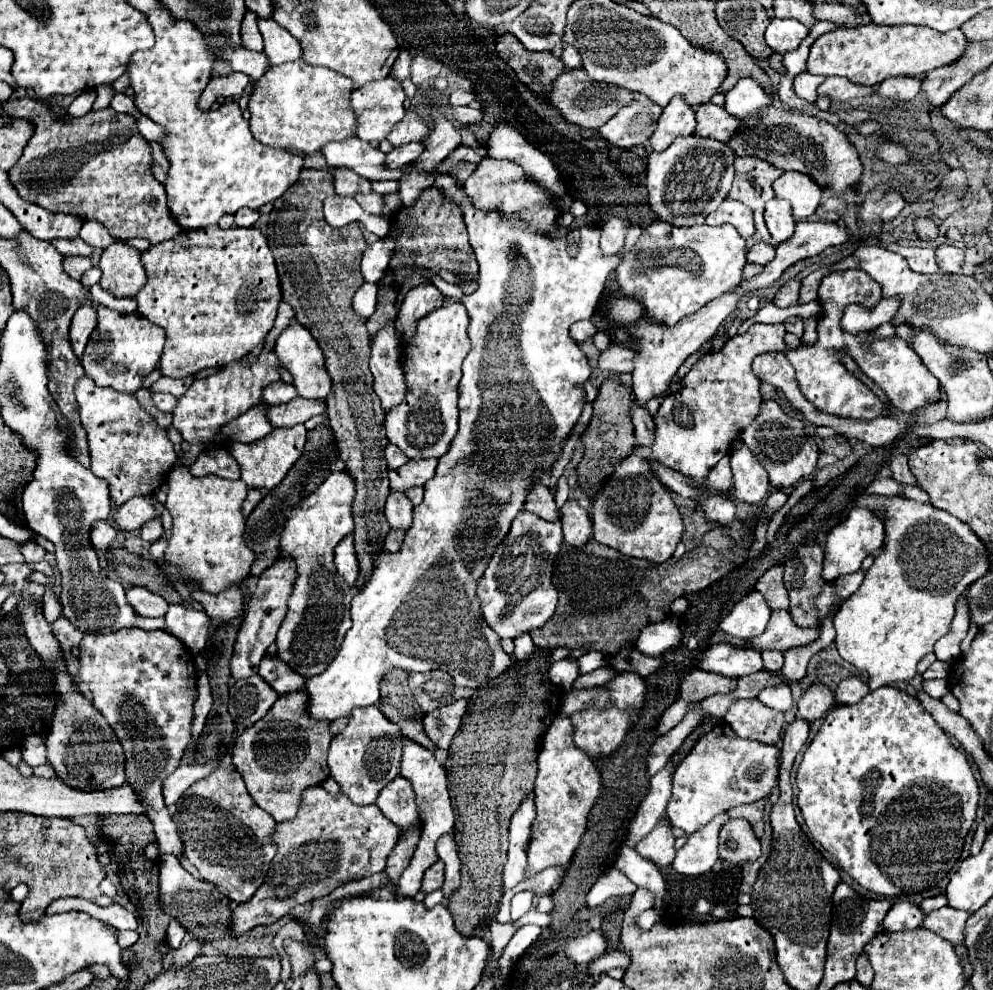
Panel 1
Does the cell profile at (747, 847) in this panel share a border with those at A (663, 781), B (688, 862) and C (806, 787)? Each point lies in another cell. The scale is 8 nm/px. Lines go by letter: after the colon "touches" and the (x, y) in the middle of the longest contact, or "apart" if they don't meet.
A: apart
B: touches (718, 837)
C: apart

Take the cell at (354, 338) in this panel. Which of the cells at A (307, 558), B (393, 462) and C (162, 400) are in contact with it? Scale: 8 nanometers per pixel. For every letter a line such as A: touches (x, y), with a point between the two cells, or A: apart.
A: touches (353, 497)
B: touches (384, 456)
C: apart

